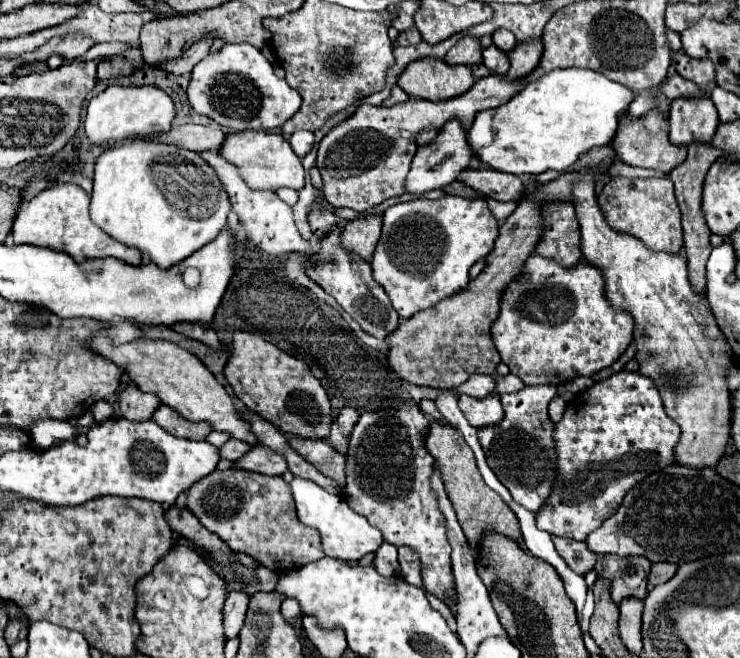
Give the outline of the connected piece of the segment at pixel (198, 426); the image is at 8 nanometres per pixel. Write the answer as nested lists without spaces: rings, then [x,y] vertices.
[[[161,405],[161,407],[157,409],[157,413],[153,415],[153,421],[155,421],[157,425],[161,425],[165,431],[169,431],[171,435],[175,435],[175,437],[197,439],[197,441],[199,441],[199,439],[205,439],[205,437],[213,431],[213,427],[211,427],[209,423],[205,423],[205,421],[193,423],[193,421],[181,417],[177,411],[173,411],[173,409],[167,407],[167,405]]]

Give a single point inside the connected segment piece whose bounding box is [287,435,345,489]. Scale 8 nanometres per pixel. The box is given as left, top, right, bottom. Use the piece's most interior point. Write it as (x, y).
(320, 454)

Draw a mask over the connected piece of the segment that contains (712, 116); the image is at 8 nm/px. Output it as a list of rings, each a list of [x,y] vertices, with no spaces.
[[[673,99],[669,111],[669,141],[673,145],[709,143],[717,131],[719,115],[711,99]]]

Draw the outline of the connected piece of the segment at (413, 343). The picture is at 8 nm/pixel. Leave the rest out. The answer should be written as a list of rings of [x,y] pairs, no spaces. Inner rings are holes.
[[[585,167],[579,171],[563,173],[559,179],[549,181],[545,185],[537,185],[529,195],[525,195],[513,215],[509,215],[499,227],[499,237],[495,241],[493,251],[485,257],[485,269],[469,283],[469,287],[453,297],[439,301],[435,307],[425,311],[417,311],[417,315],[409,319],[401,319],[399,327],[387,337],[389,355],[387,361],[391,369],[405,381],[413,385],[425,385],[435,389],[457,389],[461,383],[469,379],[473,373],[493,375],[499,359],[499,351],[491,339],[491,325],[499,313],[499,299],[509,281],[513,281],[527,259],[527,255],[539,243],[543,235],[543,217],[541,209],[553,201],[575,203],[573,199],[573,183],[579,179],[599,181],[609,177],[609,169],[601,171],[597,167]],[[445,321],[447,321],[447,337],[445,337]]]

